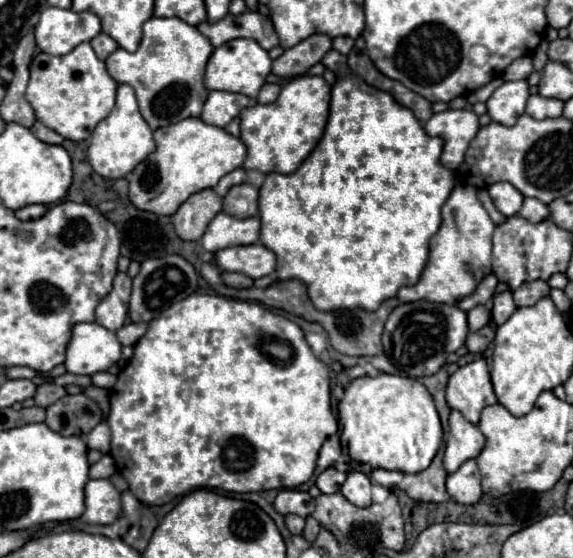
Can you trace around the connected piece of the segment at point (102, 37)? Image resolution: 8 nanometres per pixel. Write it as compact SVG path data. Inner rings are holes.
M106 33L96 35L96 37L90 41L90 45L92 45L94 53L96 53L102 61L104 61L112 51L116 51L116 49L118 49L118 43L116 43L112 37L108 37Z

